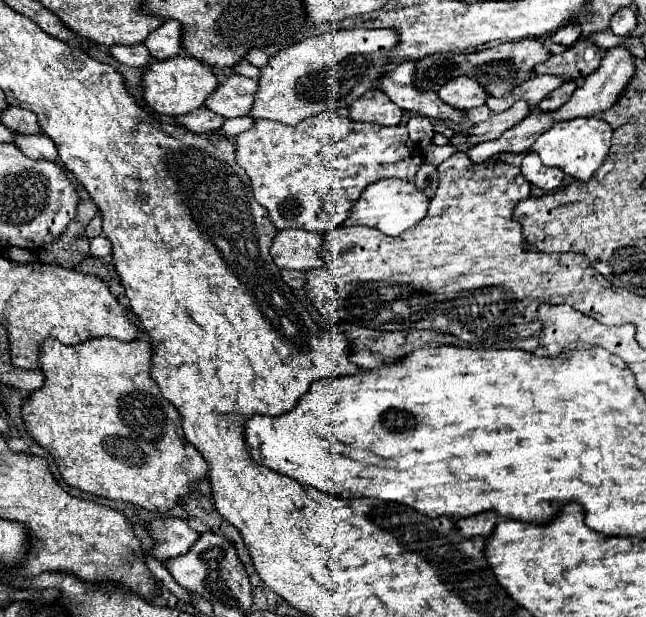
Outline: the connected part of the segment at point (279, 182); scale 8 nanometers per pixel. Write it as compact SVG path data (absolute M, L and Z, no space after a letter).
M324 111L300 121L294 127L280 125L276 121L256 121L248 131L236 137L236 161L250 177L254 199L262 207L266 207L270 221L278 231L296 227L312 233L322 233L336 229L348 219L354 203L368 185L384 177L414 181L416 171L424 163L424 153L408 137L406 127L402 125L380 127L356 123L350 117L340 117L336 111Z

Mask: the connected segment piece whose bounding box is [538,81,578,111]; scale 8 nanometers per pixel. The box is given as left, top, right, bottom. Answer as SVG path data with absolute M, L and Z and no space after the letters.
M570 81L570 83L560 85L560 87L554 89L552 93L548 93L548 97L544 97L544 101L540 101L538 107L540 107L542 111L554 111L554 109L562 107L562 105L572 97L572 93L574 93L576 87L578 87L576 81Z

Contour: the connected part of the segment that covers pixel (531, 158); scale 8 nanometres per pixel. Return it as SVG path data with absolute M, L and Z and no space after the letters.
M526 153L524 161L522 161L522 175L534 185L534 187L540 187L540 189L546 189L546 191L554 191L562 185L562 179L564 179L564 171L562 169L552 169L552 167L546 167L540 157L536 157L536 153Z

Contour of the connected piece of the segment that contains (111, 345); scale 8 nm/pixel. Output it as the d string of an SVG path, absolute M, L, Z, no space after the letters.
M98 337L68 347L46 339L38 353L44 383L22 401L20 413L28 435L56 459L60 475L70 487L164 513L178 505L190 483L208 475L208 465L184 439L178 409L160 395L160 387L150 377L150 359L152 351L146 341Z

